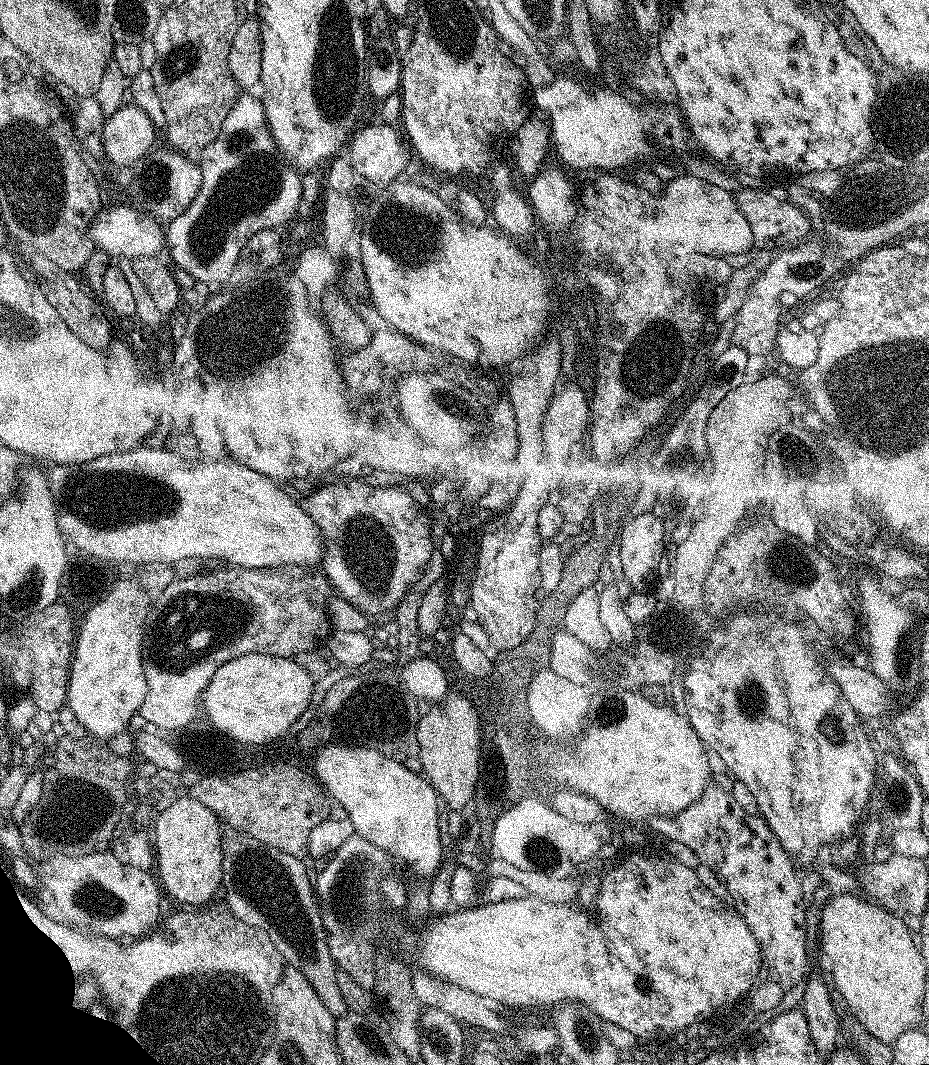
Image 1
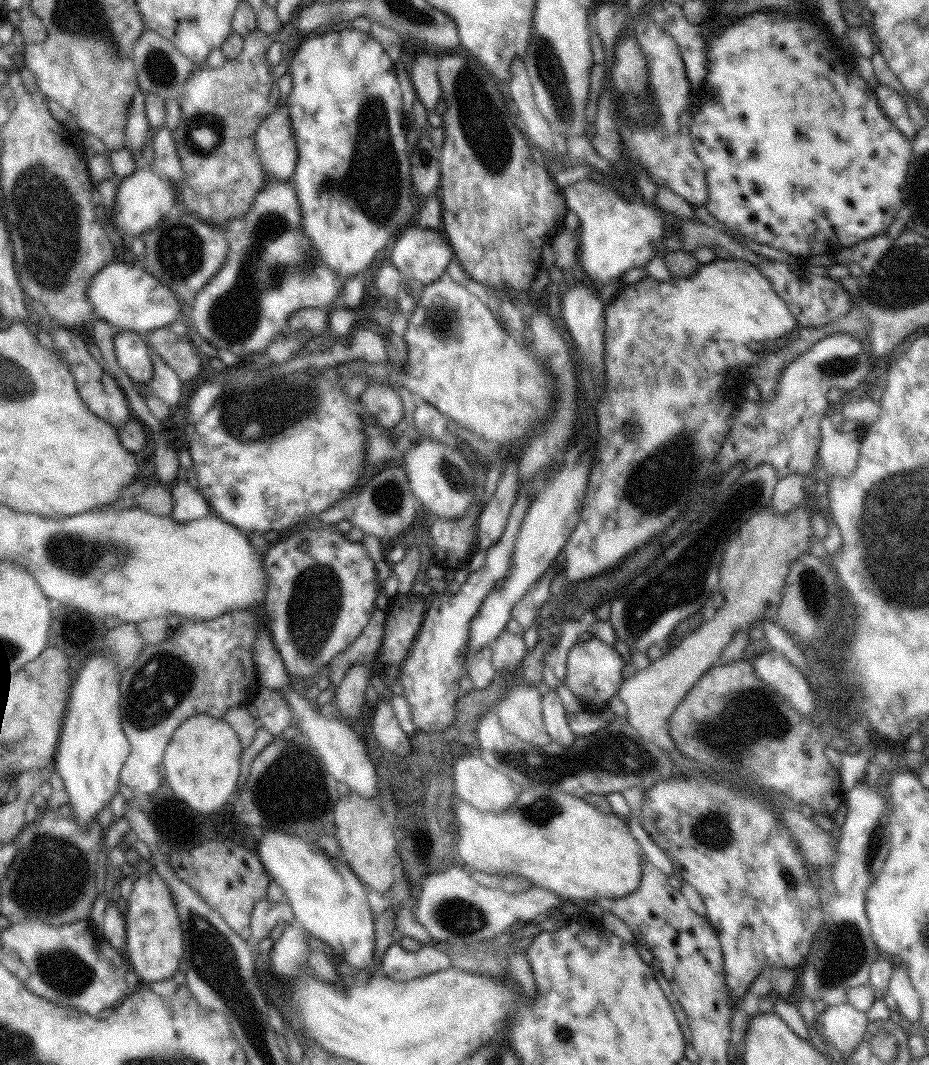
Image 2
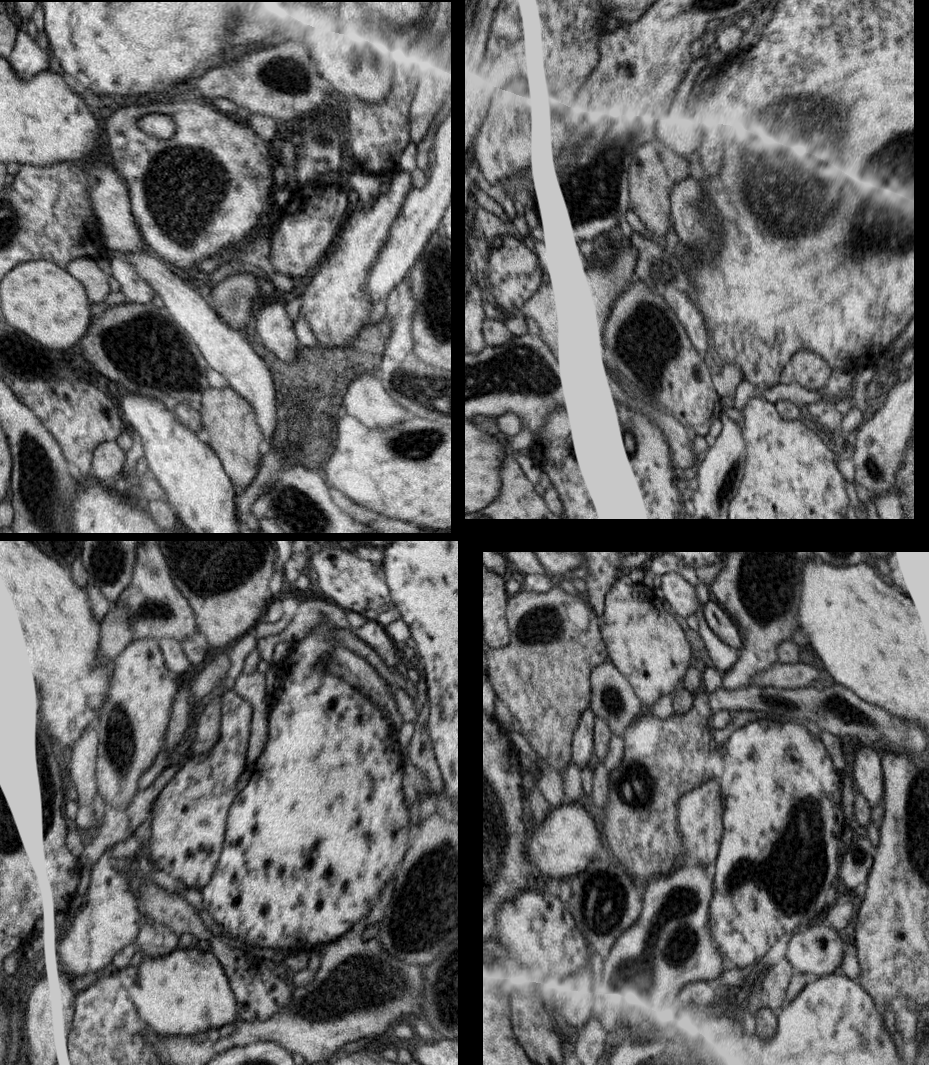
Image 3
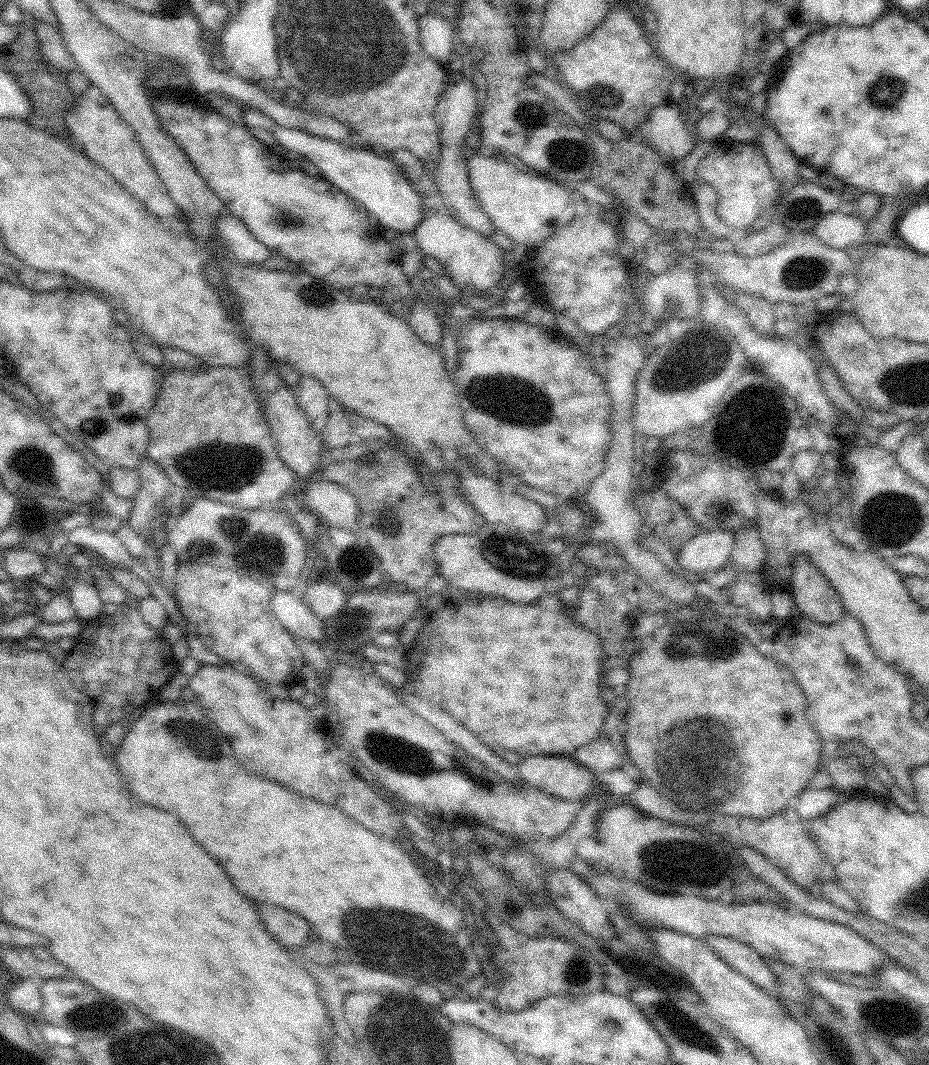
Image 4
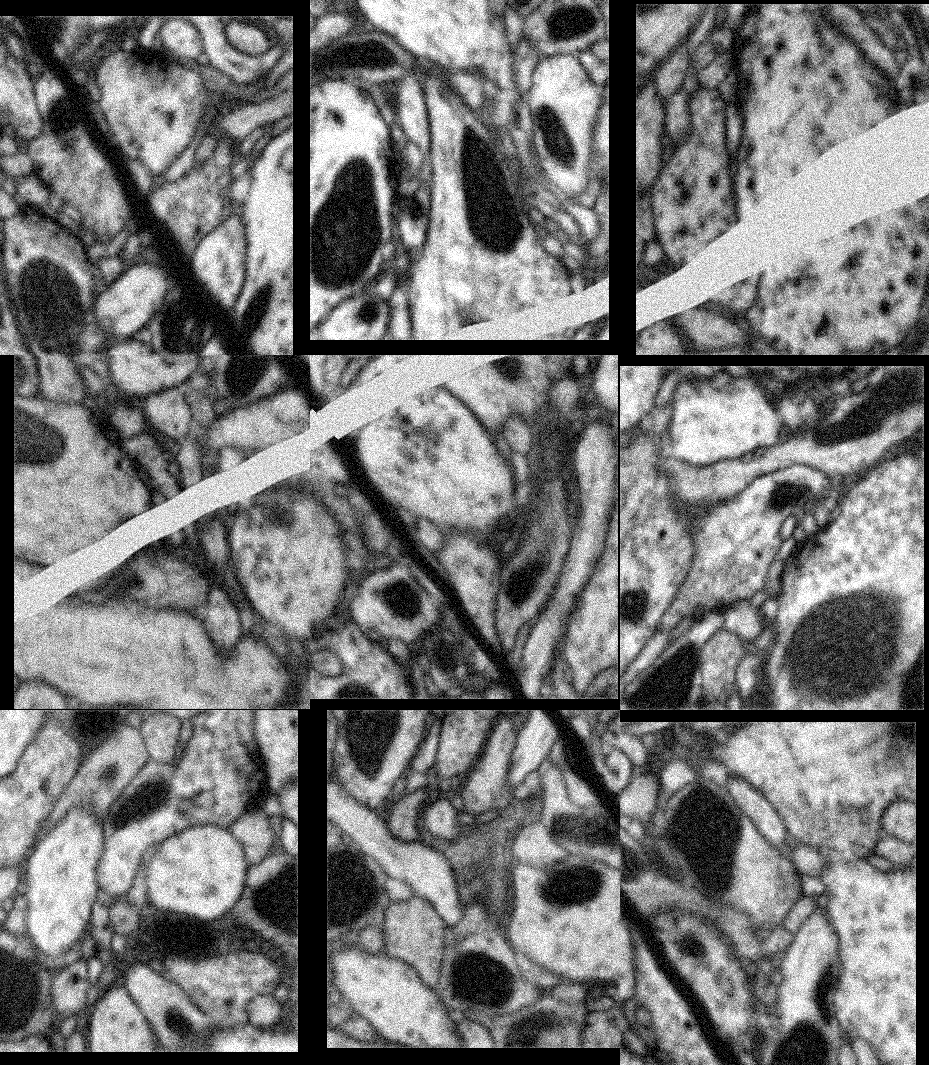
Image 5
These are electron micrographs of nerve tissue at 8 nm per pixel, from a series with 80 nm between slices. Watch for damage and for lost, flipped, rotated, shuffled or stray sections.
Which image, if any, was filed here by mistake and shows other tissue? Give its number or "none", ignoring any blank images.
4

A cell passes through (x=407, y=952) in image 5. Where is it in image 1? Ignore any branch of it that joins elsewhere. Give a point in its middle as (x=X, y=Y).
(x=451, y=741)

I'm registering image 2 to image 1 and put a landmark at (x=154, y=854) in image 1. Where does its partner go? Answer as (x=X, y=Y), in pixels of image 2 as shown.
(x=127, y=927)

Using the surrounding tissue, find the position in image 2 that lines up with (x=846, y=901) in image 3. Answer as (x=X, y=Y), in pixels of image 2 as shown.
(x=428, y=200)

